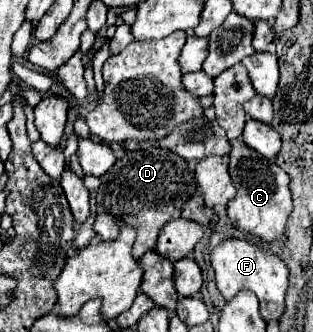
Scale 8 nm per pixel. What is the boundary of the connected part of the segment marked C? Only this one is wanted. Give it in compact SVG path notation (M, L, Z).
M241 139L231 141L229 151L229 175L237 189L233 201L227 203L227 215L231 223L251 235L257 235L265 241L273 241L285 233L285 223L289 213L293 211L291 193L289 193L289 175L269 161L261 157L257 151L249 149Z

